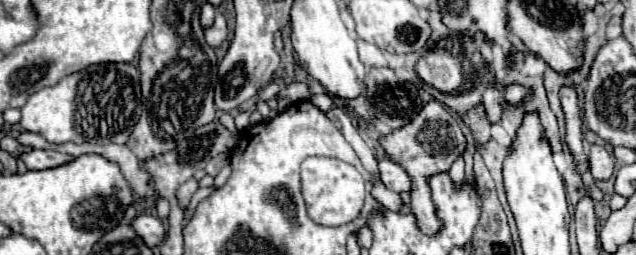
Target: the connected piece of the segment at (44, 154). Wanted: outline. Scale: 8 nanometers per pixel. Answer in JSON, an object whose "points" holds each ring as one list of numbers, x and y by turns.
{"points":[[32,149,32,151,20,153,20,159,26,163,28,169,50,169,70,161,72,155,64,155,52,149]]}

